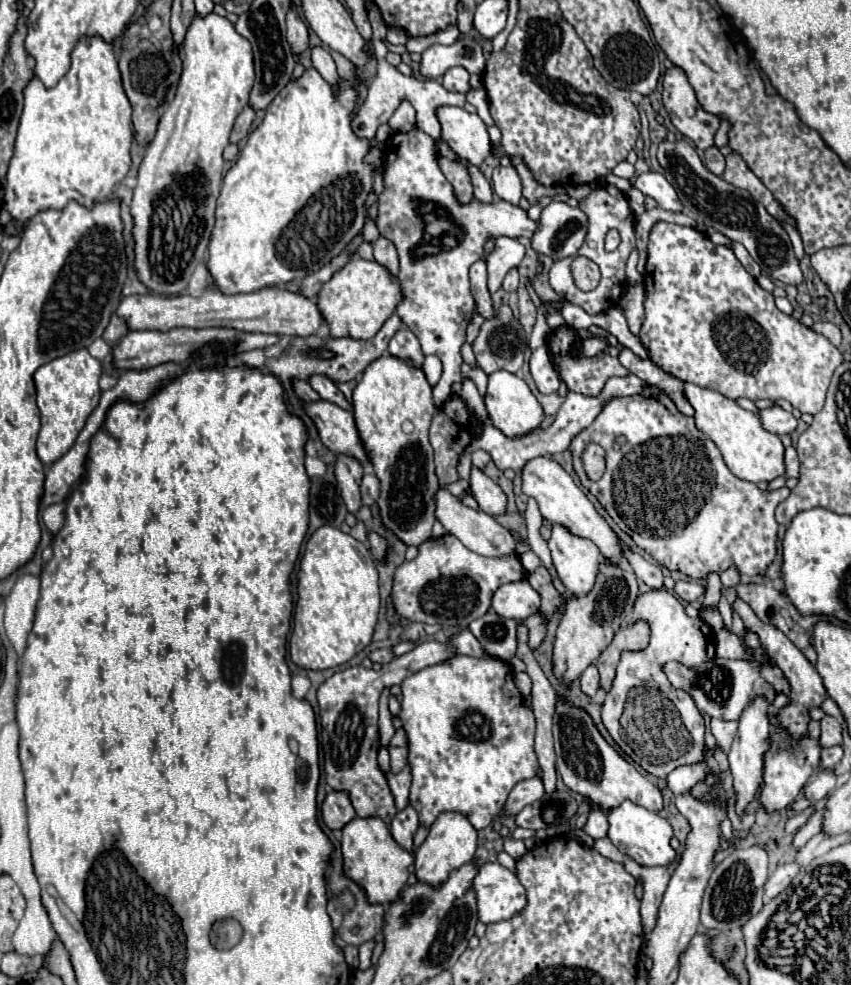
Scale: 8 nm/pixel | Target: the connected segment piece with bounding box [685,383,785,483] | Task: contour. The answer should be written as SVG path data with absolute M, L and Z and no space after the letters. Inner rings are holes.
M685 383L685 397L695 409L695 425L721 449L723 459L733 475L751 483L773 481L775 477L783 475L785 465L781 439L775 433L763 429L759 415L739 407L735 401L713 389L705 389L693 383Z

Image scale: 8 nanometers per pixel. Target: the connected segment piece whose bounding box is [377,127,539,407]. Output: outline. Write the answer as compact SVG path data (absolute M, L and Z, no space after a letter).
M411 129L407 133L397 133L387 143L387 159L385 159L385 191L379 195L379 217L377 227L381 235L391 239L399 253L399 283L403 287L405 299L397 305L397 315L401 317L403 325L411 329L425 355L437 355L443 361L443 375L439 383L433 387L435 405L443 405L447 397L451 397L451 385L457 381L463 381L461 375L461 345L465 343L465 331L467 325L475 313L475 301L469 285L469 267L481 259L483 255L483 243L487 237L527 237L531 239L539 231L539 221L531 219L525 209L519 205L511 205L507 201L495 201L491 205L483 205L479 201L473 201L471 205L459 205L459 201L453 195L451 183L445 179L437 165L437 153L435 153L435 141L423 133L421 129Z

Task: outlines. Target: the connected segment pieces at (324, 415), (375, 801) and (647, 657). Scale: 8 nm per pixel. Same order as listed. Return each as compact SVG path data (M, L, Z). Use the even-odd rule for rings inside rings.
M329 401L305 403L305 409L307 409L307 415L315 419L321 441L327 449L349 455L357 459L361 465L369 463L367 449L359 437L359 431L355 427L355 417L351 411L339 409Z
M421 641L411 653L397 657L395 661L383 665L381 671L369 671L365 667L349 667L337 671L329 677L317 691L319 717L321 717L321 749L325 759L325 781L335 791L347 791L353 803L357 817L379 817L387 825L397 813L393 793L389 789L387 777L377 763L379 749L379 695L383 687L401 683L405 677L431 667L445 663L457 655L457 649L451 643L439 641Z
M665 589L649 591L649 593L639 595L637 601L635 601L633 619L643 619L643 621L649 623L651 641L649 641L647 649L643 649L639 653L623 653L621 663L617 667L617 677L613 679L613 687L607 693L605 703L601 707L601 717L603 717L603 725L607 727L613 741L635 763L639 763L647 773L665 779L673 769L677 769L681 765L701 763L705 753L707 753L707 747L705 747L703 715L699 713L699 709L695 707L693 699L687 693L677 691L669 683L669 679L667 679L667 675L663 671L663 665L667 661L679 661L683 665L699 665L699 663L703 663L707 659L713 659L715 657L715 633L703 619L699 619L699 617L691 619L685 613L685 607L677 601L677 597L673 597Z

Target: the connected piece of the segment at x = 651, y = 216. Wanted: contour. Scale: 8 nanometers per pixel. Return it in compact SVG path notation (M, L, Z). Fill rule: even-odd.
M651 209L651 211L645 211L643 215L637 217L635 221L635 235L637 235L637 251L639 251L639 265L637 265L637 271L639 273L645 273L645 261L647 261L647 237L649 237L649 231L651 227L657 223L657 221L669 221L669 223L679 223L679 225L689 225L689 227L697 227L699 223L685 215L683 211L665 211L665 209Z

